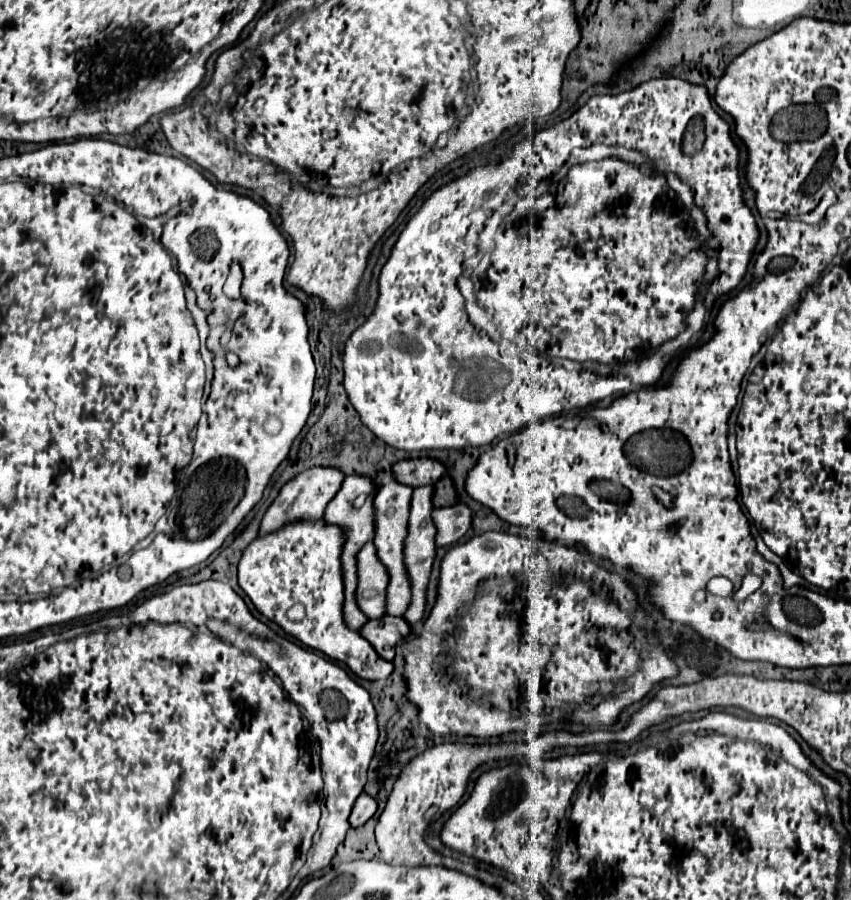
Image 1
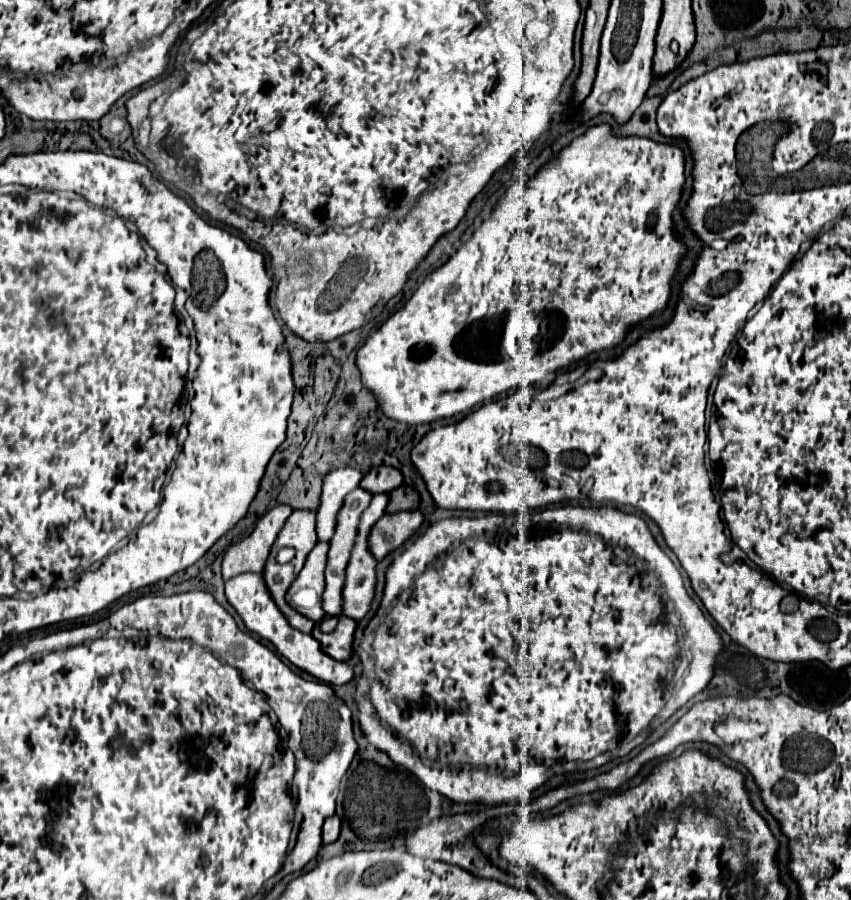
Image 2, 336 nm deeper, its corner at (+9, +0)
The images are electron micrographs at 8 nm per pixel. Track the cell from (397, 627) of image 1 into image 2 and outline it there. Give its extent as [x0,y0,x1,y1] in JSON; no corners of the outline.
[310,615,356,661]

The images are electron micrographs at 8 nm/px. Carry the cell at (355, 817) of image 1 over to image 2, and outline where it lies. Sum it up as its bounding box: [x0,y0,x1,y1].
[322,815,340,843]

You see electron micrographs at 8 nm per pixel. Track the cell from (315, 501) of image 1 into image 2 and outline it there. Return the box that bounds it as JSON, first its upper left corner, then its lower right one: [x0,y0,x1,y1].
[222,505,292,581]

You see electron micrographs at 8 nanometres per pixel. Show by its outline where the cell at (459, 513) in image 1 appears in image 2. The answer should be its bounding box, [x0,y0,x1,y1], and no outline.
[368,511,422,559]

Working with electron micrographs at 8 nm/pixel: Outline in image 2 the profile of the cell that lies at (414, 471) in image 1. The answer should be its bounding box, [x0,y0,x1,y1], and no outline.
[360,467,402,493]

